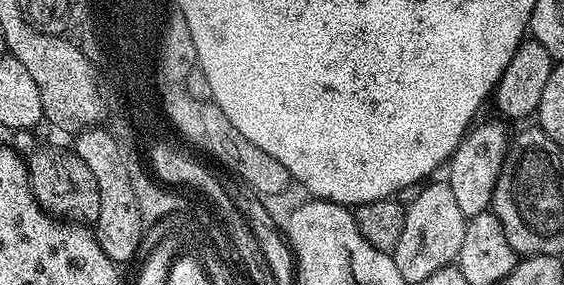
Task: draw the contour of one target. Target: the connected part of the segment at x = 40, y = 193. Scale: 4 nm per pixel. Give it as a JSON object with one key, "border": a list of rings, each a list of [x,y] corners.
{"border":[[[37,149],[28,154],[29,185],[41,208],[67,219],[80,219],[85,223],[96,222],[99,215],[99,187],[87,171],[87,163],[72,151],[64,153],[61,149]]]}

